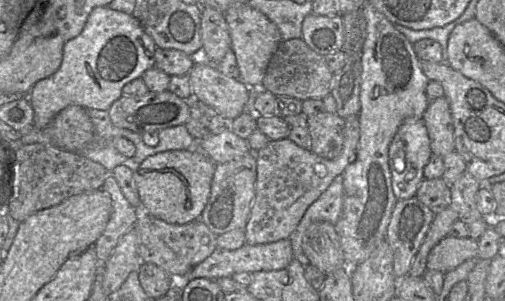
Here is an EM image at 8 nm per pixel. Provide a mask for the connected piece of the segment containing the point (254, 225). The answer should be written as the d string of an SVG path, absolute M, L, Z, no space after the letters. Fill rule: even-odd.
M351 115L344 119L342 151L333 160L323 159L288 138L269 141L264 148L255 152L255 198L244 227L246 243L258 245L288 239L306 210L330 186L333 179L355 160L359 136L359 115Z

